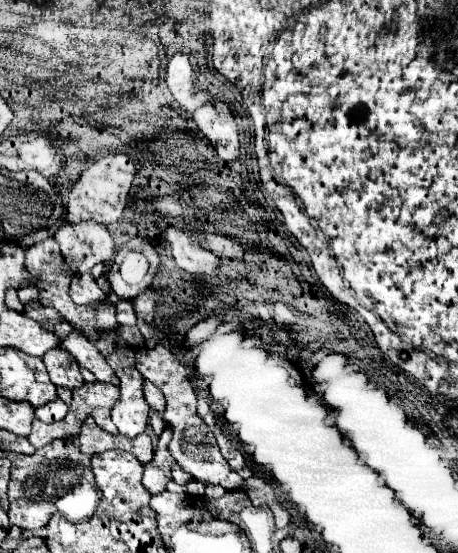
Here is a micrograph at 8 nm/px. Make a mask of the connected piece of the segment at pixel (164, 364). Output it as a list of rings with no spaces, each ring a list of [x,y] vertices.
[[[157,344],[155,348],[137,348],[137,370],[141,376],[149,382],[153,382],[165,396],[167,408],[163,412],[163,418],[167,424],[173,426],[173,438],[169,442],[169,452],[175,458],[175,462],[189,472],[195,480],[201,480],[205,484],[219,484],[225,490],[237,490],[243,488],[245,480],[227,464],[223,454],[219,452],[219,446],[213,438],[213,432],[207,428],[207,424],[197,416],[197,398],[193,392],[193,386],[187,378],[187,370],[181,362],[175,360],[169,348]]]

